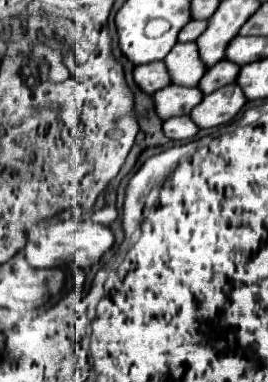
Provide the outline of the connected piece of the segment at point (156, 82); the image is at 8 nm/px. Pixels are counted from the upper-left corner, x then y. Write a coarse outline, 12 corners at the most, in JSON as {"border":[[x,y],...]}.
{"border":[[162,61],[134,67],[134,83],[144,93],[170,85]]}

